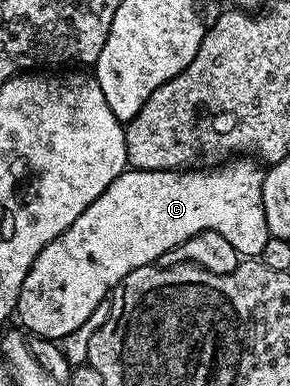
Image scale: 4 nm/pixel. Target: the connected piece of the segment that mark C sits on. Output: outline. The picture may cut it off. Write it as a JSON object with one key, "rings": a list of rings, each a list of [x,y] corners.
{"rings":[[[222,165],[217,169],[207,170],[210,171],[207,175],[202,171],[198,171],[199,169],[183,169],[181,171],[136,171],[127,169],[123,171],[121,175],[116,177],[116,181],[112,181],[112,185],[108,185],[108,189],[104,189],[104,193],[100,197],[96,197],[96,201],[92,201],[92,205],[88,205],[88,209],[84,209],[84,213],[80,213],[80,217],[76,217],[76,221],[72,221],[72,225],[63,235],[52,240],[38,254],[36,261],[32,265],[32,269],[28,269],[28,277],[24,277],[24,281],[22,282],[18,306],[16,308],[16,319],[19,319],[23,323],[21,326],[30,335],[39,335],[42,339],[62,341],[66,335],[78,329],[80,325],[84,325],[88,317],[92,315],[92,311],[101,302],[108,299],[108,296],[114,290],[114,286],[124,277],[128,277],[128,273],[132,273],[132,269],[140,269],[141,267],[157,264],[159,257],[165,251],[172,249],[176,245],[180,245],[184,241],[188,241],[193,235],[201,231],[215,231],[216,233],[220,233],[220,237],[228,237],[228,242],[232,244],[232,249],[236,249],[239,256],[261,256],[264,245],[270,240],[271,236],[265,225],[264,209],[261,208],[259,196],[256,194],[256,175],[254,179],[254,171],[250,167],[234,168],[230,166]]]}

